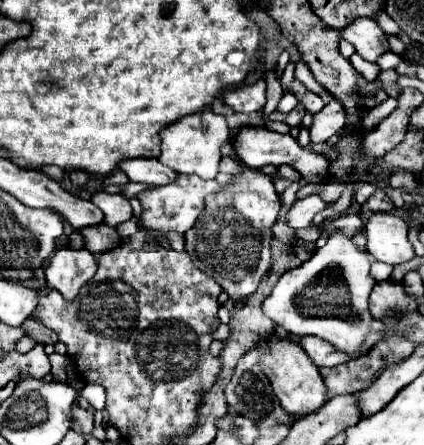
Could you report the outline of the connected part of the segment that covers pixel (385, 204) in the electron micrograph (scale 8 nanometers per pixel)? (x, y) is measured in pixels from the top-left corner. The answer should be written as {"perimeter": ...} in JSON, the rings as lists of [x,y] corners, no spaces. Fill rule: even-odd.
{"perimeter":[[[377,189],[375,191],[375,195],[372,195],[362,206],[362,211],[370,211],[370,212],[383,212],[383,211],[391,211],[393,209],[393,203],[391,203],[391,199],[381,191],[381,189]]]}

